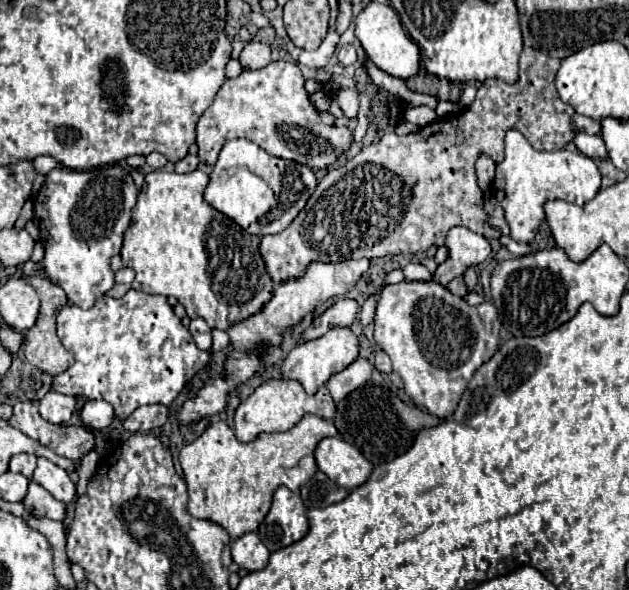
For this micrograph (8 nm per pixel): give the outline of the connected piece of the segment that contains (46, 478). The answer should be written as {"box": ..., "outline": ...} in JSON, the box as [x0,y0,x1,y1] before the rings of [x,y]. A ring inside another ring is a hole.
{"box":[32,456,76,504],"outline":[[[42,456],[38,458],[38,466],[34,470],[32,480],[44,486],[56,500],[62,500],[66,504],[70,504],[76,494],[76,486],[72,484],[68,472]]]}

